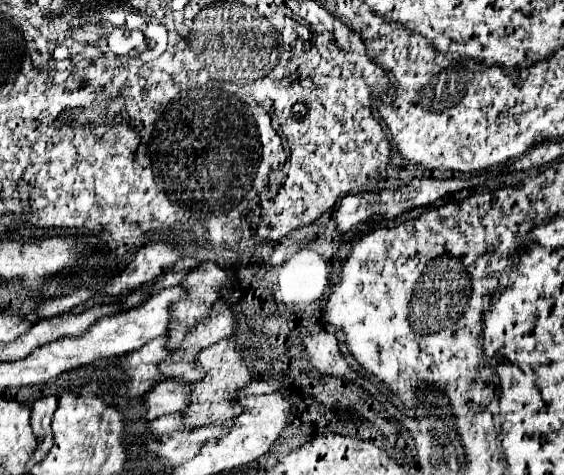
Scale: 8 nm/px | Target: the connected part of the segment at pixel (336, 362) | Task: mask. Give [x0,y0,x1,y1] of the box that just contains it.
[305,335,361,383]

